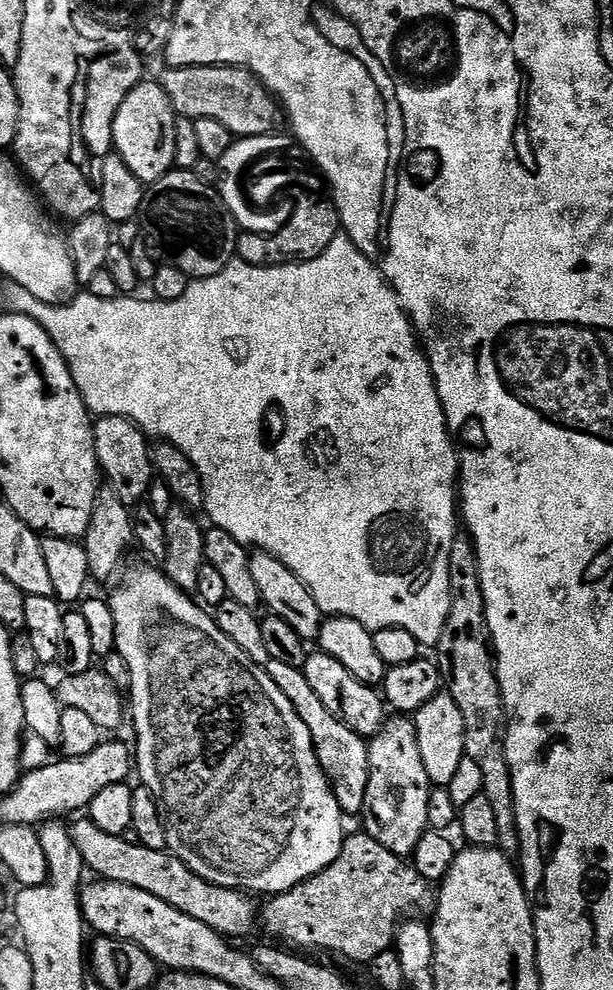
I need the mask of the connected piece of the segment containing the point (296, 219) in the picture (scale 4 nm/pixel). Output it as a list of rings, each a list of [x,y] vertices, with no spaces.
[[[305,200],[300,208],[294,211],[290,220],[268,235],[241,231],[236,237],[236,256],[239,263],[267,268],[273,264],[300,264],[304,260],[313,260],[322,255],[326,246],[334,242],[332,234],[341,235],[336,227],[335,212],[320,201]]]

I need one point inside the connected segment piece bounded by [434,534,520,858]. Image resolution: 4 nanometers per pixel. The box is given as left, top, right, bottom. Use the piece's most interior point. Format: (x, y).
(467, 670)

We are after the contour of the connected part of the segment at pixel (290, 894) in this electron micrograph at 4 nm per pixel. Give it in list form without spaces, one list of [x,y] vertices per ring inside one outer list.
[[[357,830],[353,836],[352,833],[345,835],[343,850],[334,862],[330,862],[330,866],[326,866],[326,870],[314,874],[309,880],[302,881],[290,890],[275,893],[265,908],[263,905],[258,920],[262,928],[264,924],[265,930],[273,936],[269,936],[273,941],[283,942],[293,949],[317,948],[320,952],[333,952],[348,960],[370,962],[382,951],[393,947],[396,929],[409,913],[419,913],[416,912],[419,908],[425,914],[431,913],[435,909],[437,895],[433,881],[422,878],[416,868],[386,850],[386,846],[374,842],[374,838],[370,838],[367,832]]]

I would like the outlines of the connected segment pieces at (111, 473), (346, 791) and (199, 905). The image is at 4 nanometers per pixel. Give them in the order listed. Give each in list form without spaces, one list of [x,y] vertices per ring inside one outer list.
[[[124,416],[99,417],[92,425],[92,433],[96,447],[96,462],[103,479],[104,476],[108,479],[105,480],[107,487],[112,488],[124,504],[139,505],[147,497],[148,490],[154,483],[149,437],[134,421]]]
[[[269,660],[266,667],[274,686],[278,686],[278,690],[282,690],[286,698],[290,698],[290,706],[294,706],[298,718],[306,722],[316,757],[332,788],[334,798],[338,798],[341,812],[349,817],[359,817],[364,811],[364,791],[368,781],[368,744],[365,737],[347,728],[338,717],[330,714],[330,710],[326,710],[326,706],[322,706],[318,694],[310,690],[310,682],[306,682],[301,669],[273,660]]]
[[[81,818],[76,825],[73,823],[70,831],[74,838],[74,846],[78,846],[78,854],[82,854],[84,859],[85,869],[89,873],[96,872],[92,874],[99,879],[122,882],[126,886],[138,886],[138,890],[146,890],[146,894],[154,894],[154,898],[162,898],[162,902],[174,906],[174,910],[182,910],[182,914],[190,914],[190,918],[198,918],[198,922],[210,926],[210,930],[219,932],[225,938],[244,936],[252,927],[257,927],[258,904],[256,908],[255,902],[252,901],[255,899],[249,893],[242,892],[238,888],[227,888],[218,886],[214,882],[206,882],[206,878],[194,874],[190,870],[190,866],[183,864],[171,852],[150,850],[142,843],[133,842],[131,839],[128,841],[128,838],[124,836],[106,834],[106,830],[98,830],[98,826],[94,826],[94,822],[87,818]]]

